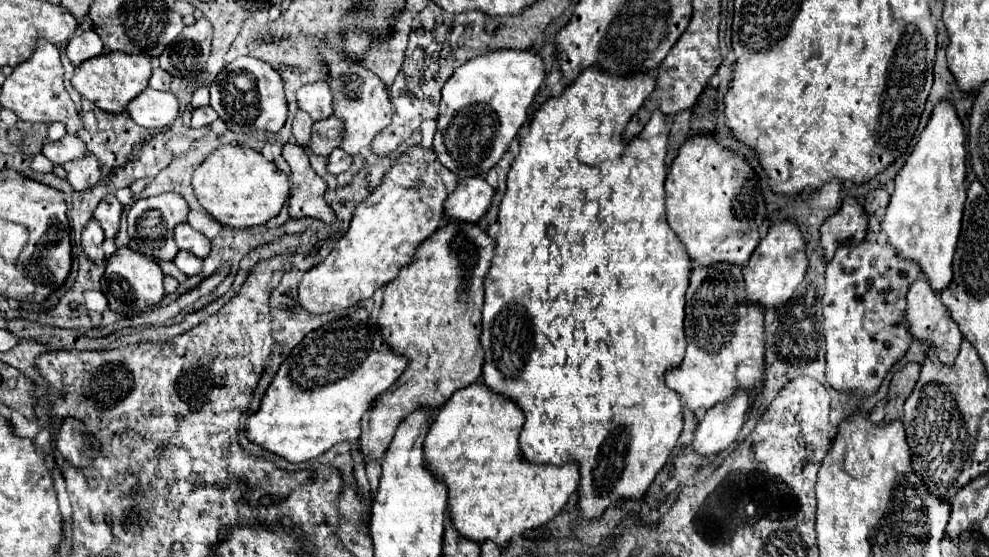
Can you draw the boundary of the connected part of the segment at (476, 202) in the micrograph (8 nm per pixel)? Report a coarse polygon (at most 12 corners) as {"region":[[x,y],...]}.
{"region":[[484,176],[460,180],[444,202],[450,222],[478,224],[494,188]]}

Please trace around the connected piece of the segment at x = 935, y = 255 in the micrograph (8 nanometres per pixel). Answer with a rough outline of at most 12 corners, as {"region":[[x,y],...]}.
{"region":[[938,102],[882,232],[934,292],[952,282],[964,130]]}

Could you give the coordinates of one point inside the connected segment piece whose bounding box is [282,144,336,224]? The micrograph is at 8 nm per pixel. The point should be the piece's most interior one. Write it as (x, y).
(306, 200)

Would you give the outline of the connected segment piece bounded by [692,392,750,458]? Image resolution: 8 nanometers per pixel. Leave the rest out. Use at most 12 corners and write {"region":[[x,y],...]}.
{"region":[[750,394],[710,408],[692,450],[702,458],[726,450],[746,422]]}

